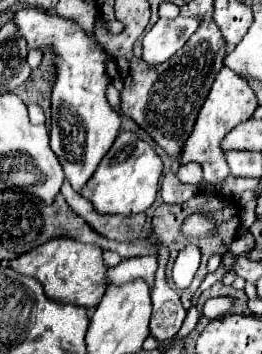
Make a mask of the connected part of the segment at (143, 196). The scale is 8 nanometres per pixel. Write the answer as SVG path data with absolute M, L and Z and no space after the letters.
M123 132L113 142L113 148L103 156L97 172L89 178L89 184L81 188L81 196L93 204L93 210L99 214L139 214L145 212L157 194L157 182L163 170L161 158L155 154L153 146L139 140L133 132Z

